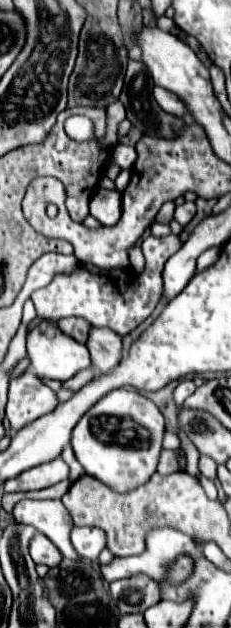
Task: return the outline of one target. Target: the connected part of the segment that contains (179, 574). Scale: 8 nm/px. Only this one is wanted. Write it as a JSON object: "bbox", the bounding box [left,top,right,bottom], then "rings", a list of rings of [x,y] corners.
{"bbox":[167,555,194,585],"rings":[[[187,555],[180,556],[167,570],[167,581],[172,585],[178,585],[186,580],[186,577],[194,570],[194,563]]]}

